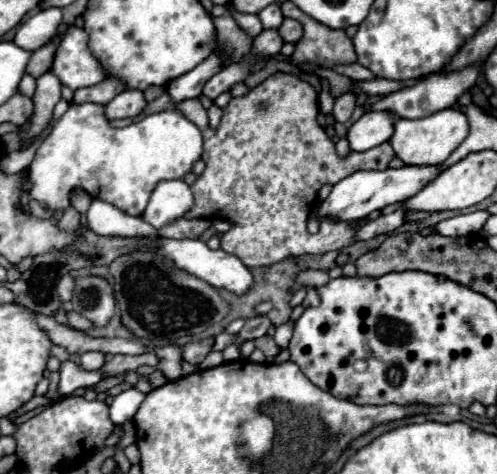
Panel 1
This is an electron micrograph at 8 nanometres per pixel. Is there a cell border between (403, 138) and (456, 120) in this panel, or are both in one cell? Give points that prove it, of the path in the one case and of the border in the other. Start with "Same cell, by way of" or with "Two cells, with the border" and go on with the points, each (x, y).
Same cell, by way of (403, 131)

